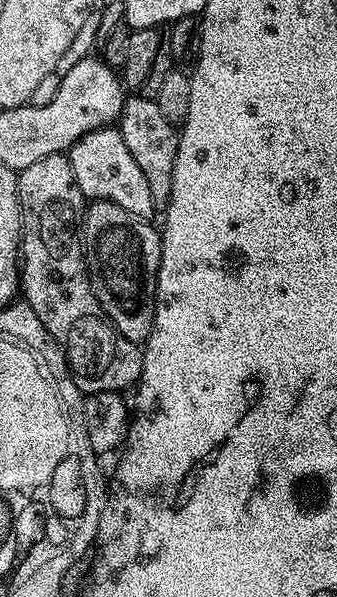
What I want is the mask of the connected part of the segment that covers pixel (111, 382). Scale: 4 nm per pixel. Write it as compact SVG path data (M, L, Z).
M69 154L49 155L48 157L40 157L40 161L36 161L32 165L28 165L28 169L18 172L18 200L20 201L20 209L22 210L22 245L20 248L20 295L25 303L30 306L32 313L36 313L36 317L40 317L44 329L48 329L48 333L52 333L52 337L66 352L66 361L70 364L70 370L73 372L74 383L86 395L92 393L100 393L101 391L117 391L125 392L125 387L133 388L138 380L142 378L142 351L139 344L128 341L121 333L115 329L108 316L102 311L102 306L98 303L96 293L90 284L90 275L86 271L86 261L82 250L82 241L80 238L79 227L84 214L84 197L80 193L80 189L76 185L76 177L72 177L72 165L70 164Z

